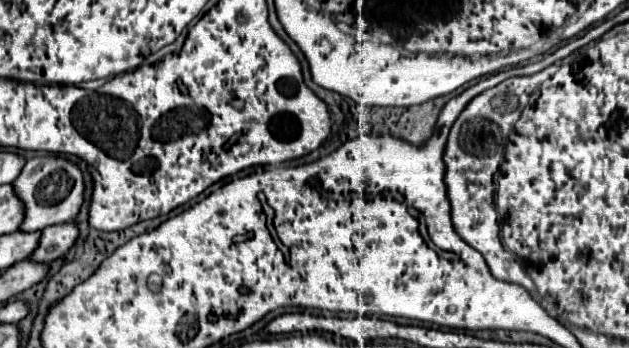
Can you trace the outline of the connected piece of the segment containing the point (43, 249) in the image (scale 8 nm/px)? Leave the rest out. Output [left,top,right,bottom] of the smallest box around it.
[31,220,79,262]

